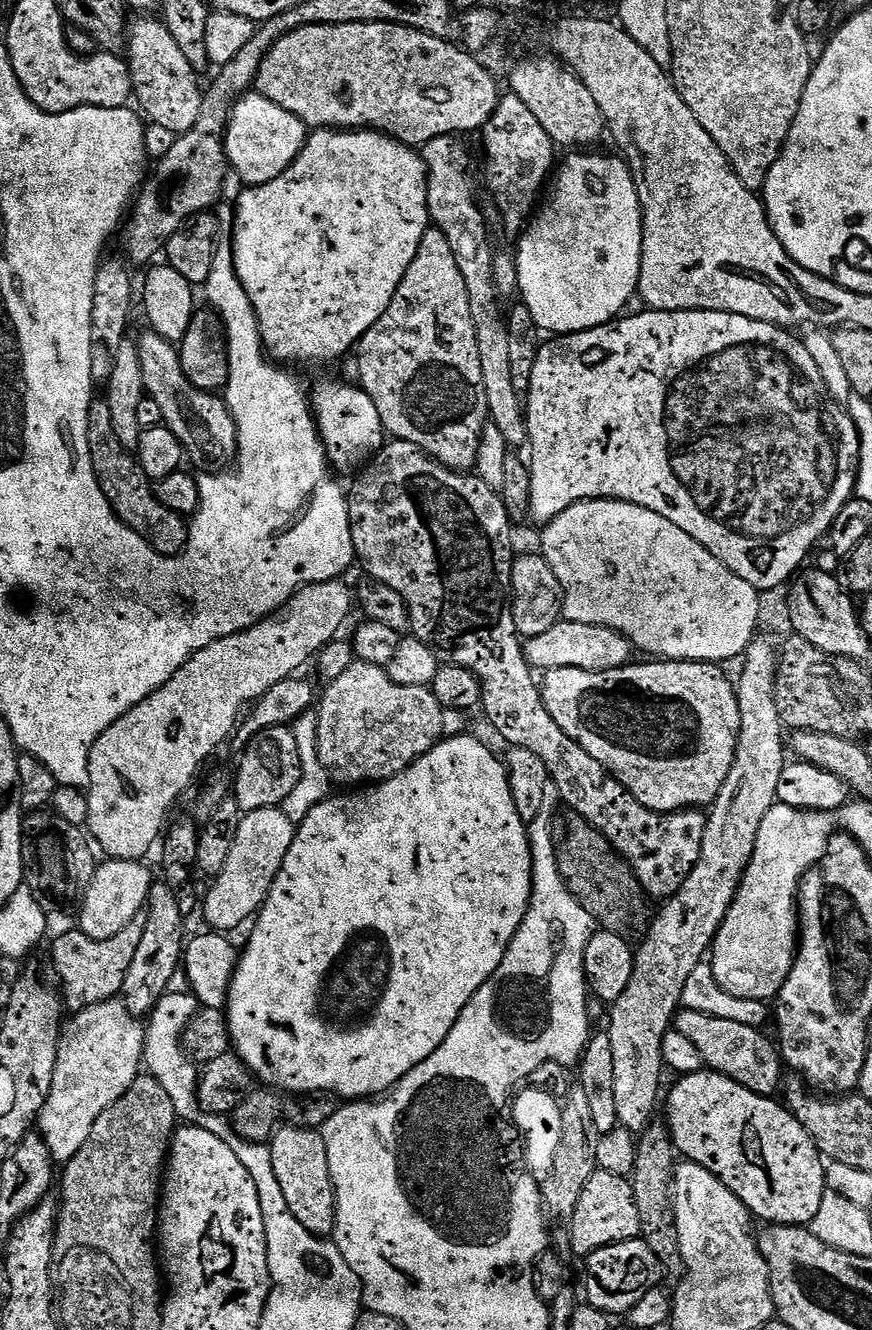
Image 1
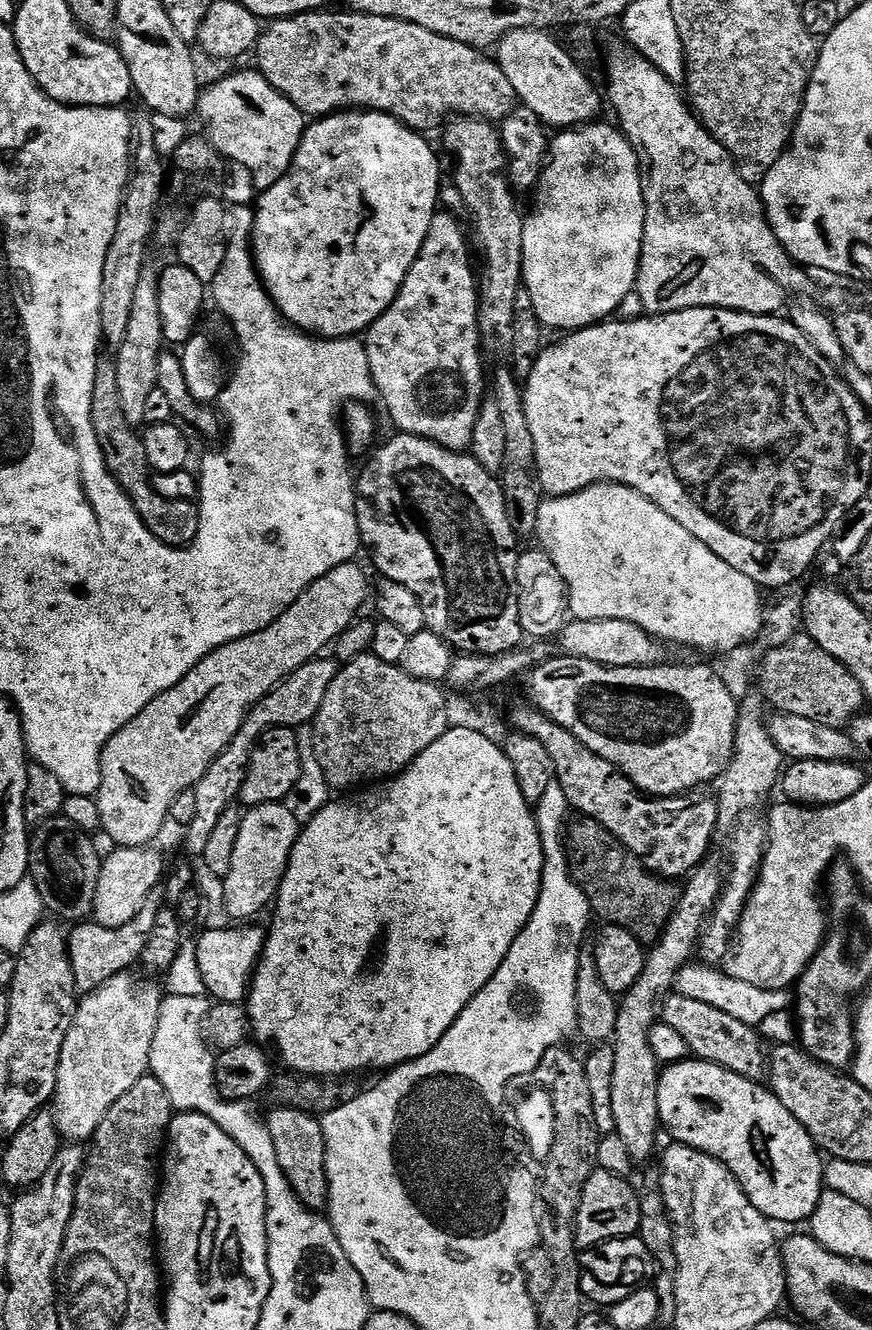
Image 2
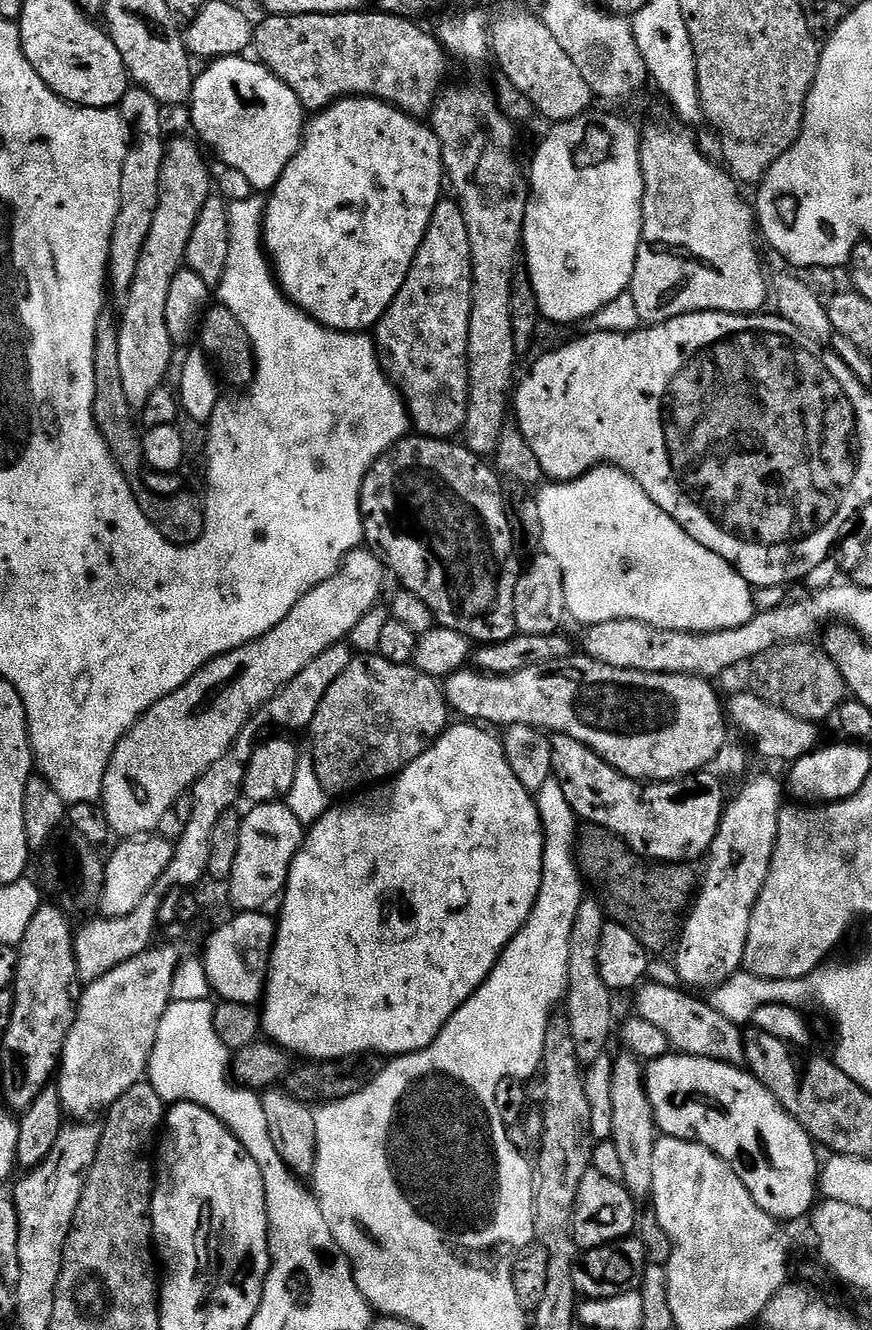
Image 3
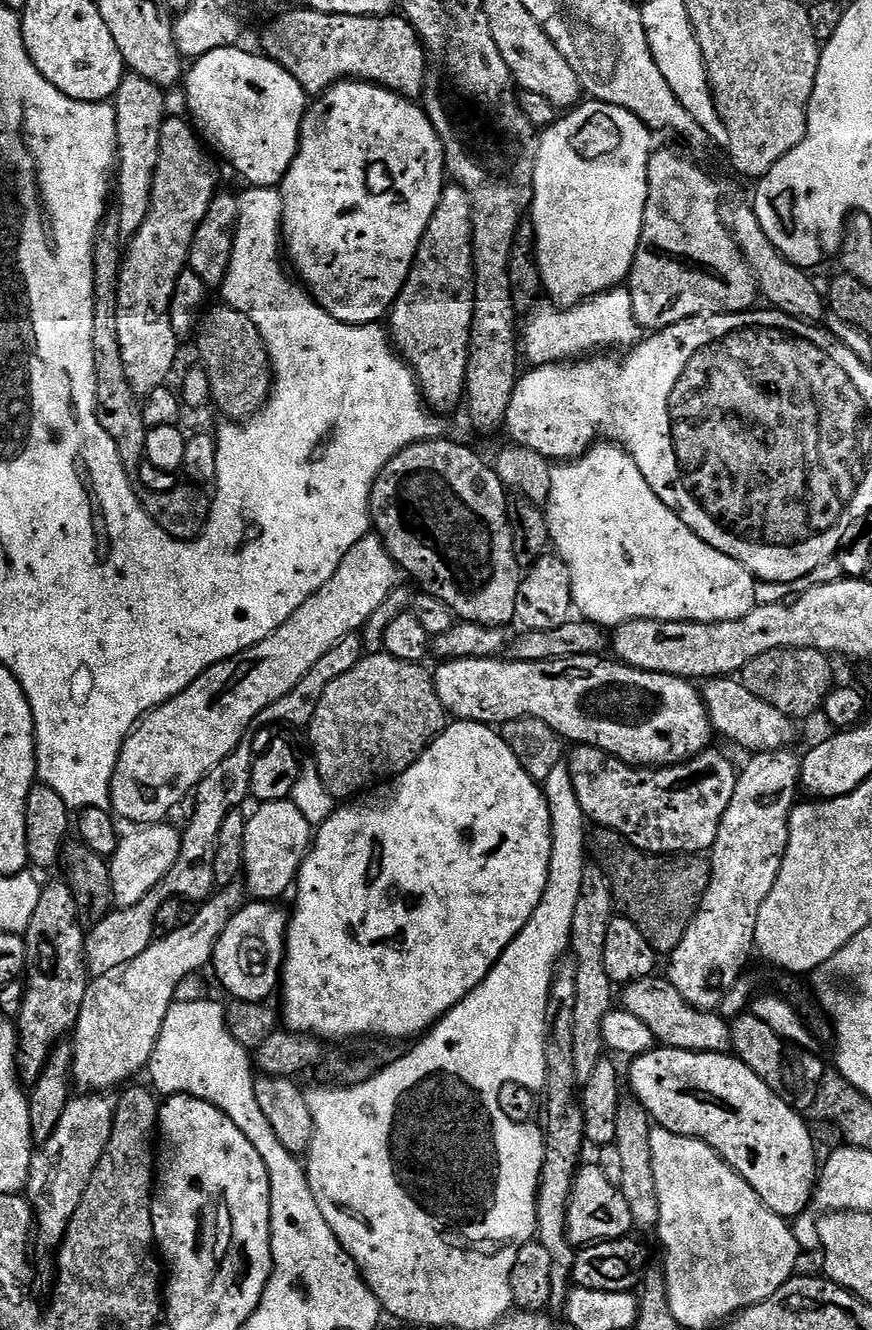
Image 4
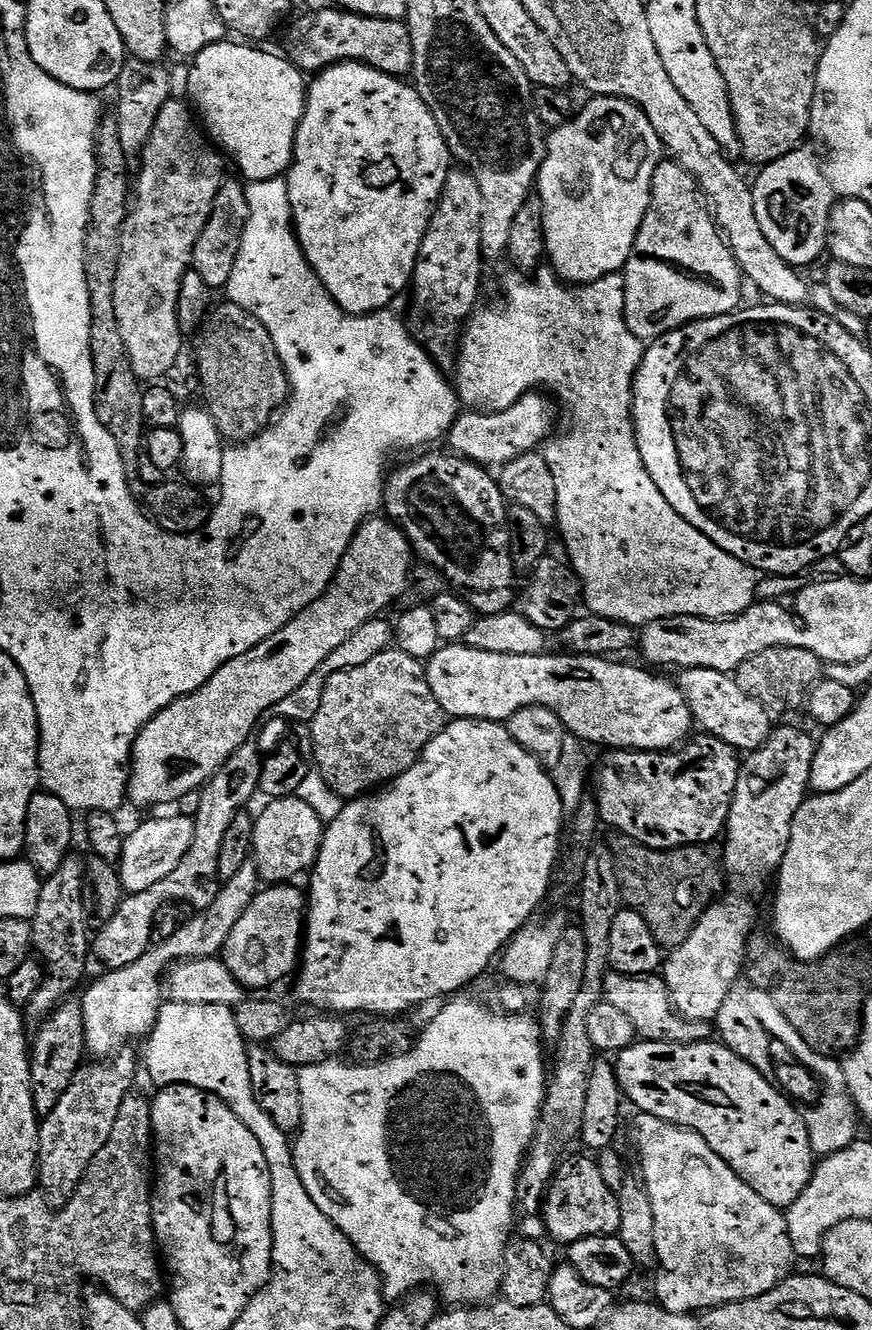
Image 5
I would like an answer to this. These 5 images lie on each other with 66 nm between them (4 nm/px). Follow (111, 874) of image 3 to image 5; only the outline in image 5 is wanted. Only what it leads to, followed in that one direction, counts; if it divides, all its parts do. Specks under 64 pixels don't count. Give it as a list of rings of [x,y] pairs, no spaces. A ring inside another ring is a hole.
[[[174,814],[174,816],[160,816],[157,820],[148,820],[137,826],[133,832],[129,831],[124,838],[124,849],[118,861],[120,884],[125,893],[131,894],[150,890],[150,886],[162,882],[166,874],[171,874],[186,858],[190,850],[190,842],[194,842],[196,822],[193,817]]]

